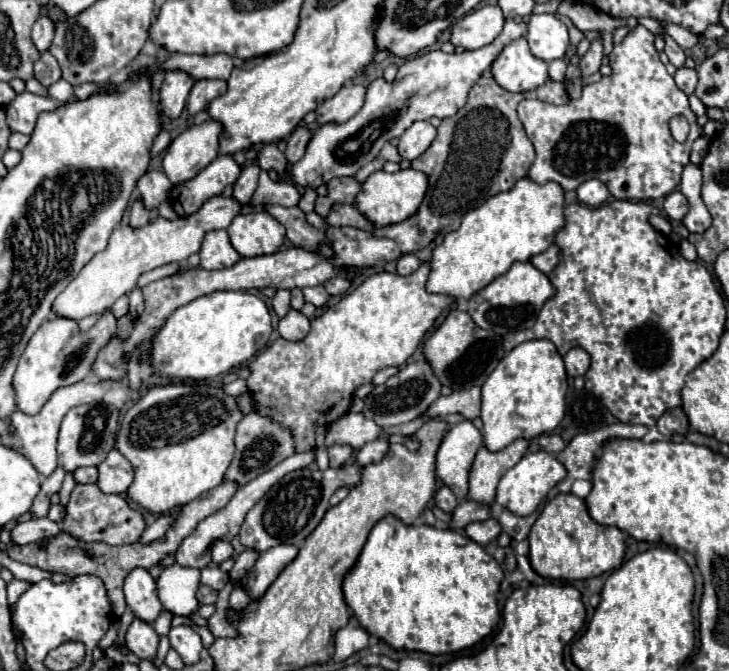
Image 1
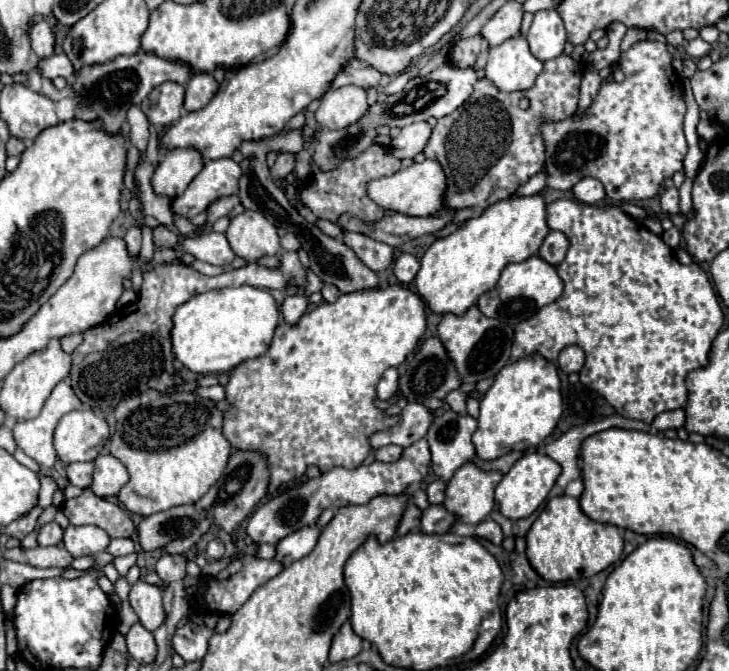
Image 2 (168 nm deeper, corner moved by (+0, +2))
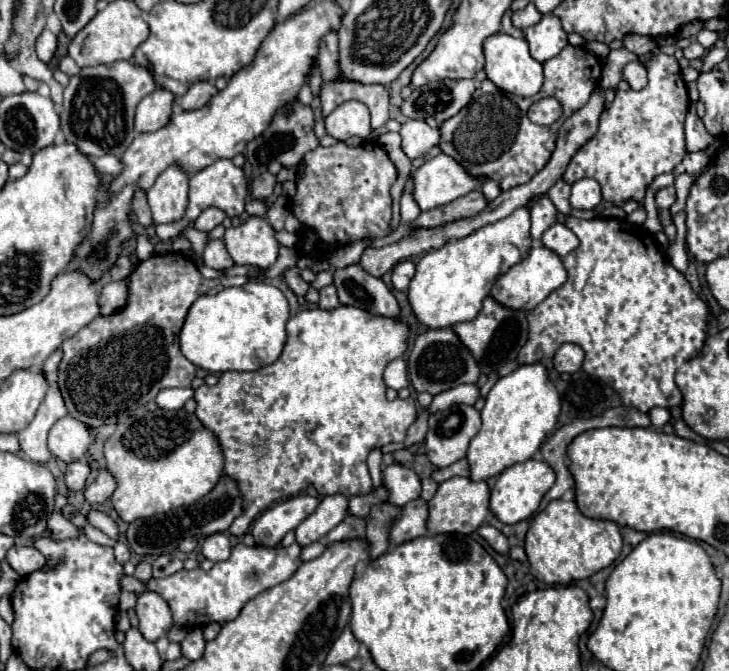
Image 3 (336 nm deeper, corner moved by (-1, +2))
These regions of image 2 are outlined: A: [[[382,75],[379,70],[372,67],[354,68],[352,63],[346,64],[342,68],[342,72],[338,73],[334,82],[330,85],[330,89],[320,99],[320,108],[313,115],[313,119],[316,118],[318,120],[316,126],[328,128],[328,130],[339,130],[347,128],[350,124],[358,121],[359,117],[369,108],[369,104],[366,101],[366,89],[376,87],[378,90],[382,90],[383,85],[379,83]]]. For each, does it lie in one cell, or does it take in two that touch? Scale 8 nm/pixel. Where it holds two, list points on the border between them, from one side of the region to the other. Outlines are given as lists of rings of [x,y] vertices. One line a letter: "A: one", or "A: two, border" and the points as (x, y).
A: two, border (330, 89), (347, 84), (359, 85), (365, 89)

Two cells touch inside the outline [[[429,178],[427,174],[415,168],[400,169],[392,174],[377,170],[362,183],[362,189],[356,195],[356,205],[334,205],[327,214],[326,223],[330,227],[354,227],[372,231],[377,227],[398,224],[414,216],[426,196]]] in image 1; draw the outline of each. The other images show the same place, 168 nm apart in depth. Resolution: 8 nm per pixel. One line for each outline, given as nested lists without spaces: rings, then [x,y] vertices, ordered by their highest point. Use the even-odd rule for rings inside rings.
[[[412,167],[400,169],[399,172],[392,174],[384,172],[382,169],[377,170],[362,183],[362,189],[356,195],[355,207],[367,216],[376,227],[398,224],[418,212],[419,206],[426,196],[428,185],[427,174]]]
[[[334,205],[325,219],[327,226],[330,227],[354,227],[367,231],[377,229],[367,216],[357,210],[355,205]]]

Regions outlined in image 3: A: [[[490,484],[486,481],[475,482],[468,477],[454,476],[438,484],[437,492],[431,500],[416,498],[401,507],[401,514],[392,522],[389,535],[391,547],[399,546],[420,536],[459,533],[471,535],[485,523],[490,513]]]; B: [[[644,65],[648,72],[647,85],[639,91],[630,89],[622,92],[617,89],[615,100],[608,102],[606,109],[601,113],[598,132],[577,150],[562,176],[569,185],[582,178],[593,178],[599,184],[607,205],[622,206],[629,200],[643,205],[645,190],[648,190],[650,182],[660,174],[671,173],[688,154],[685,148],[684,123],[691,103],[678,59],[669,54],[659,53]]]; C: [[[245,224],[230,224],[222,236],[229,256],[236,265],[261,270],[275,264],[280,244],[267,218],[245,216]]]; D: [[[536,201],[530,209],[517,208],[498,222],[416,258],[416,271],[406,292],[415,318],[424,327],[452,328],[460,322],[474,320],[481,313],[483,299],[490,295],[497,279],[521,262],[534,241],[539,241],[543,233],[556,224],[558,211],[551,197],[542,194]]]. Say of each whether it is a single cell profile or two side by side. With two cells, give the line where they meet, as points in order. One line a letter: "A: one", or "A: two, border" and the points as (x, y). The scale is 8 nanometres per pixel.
A: two, border (426, 501), (427, 515), (425, 524), (428, 534)
B: one
C: one
D: two, border (530, 209), (529, 232), (534, 240)

